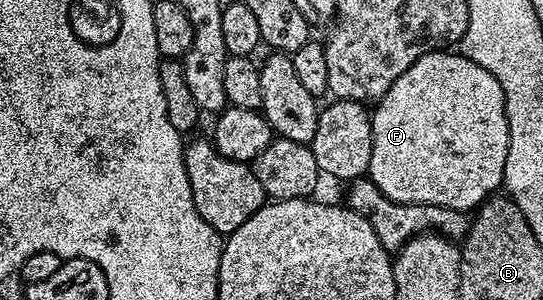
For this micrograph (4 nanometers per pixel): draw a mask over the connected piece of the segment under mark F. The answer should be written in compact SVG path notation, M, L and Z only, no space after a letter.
M436 51L421 55L374 106L371 126L373 151L367 173L371 182L397 203L475 211L502 186L505 159L509 155L505 95L494 75L485 71L485 67L477 67L462 52Z

